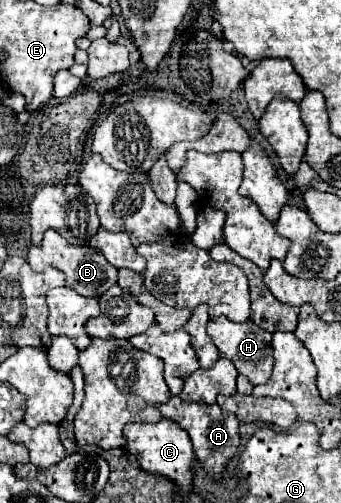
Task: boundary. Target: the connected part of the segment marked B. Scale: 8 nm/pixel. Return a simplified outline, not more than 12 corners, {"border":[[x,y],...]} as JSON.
{"border":[[55,230],[31,246],[27,262],[61,270],[81,296],[99,298],[117,284],[91,246],[73,246]]}

